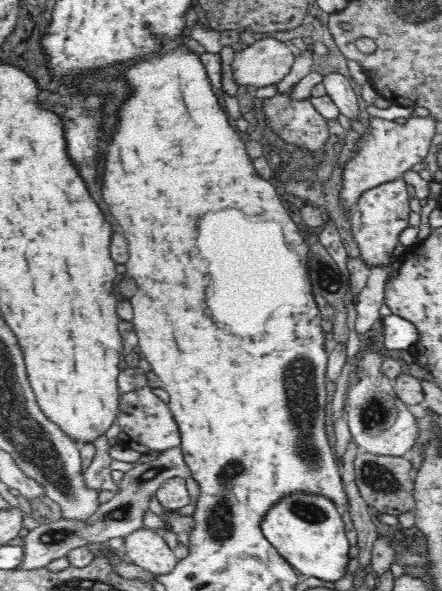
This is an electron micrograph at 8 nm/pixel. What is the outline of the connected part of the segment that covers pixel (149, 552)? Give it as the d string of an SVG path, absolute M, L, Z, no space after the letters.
M145 526L124 538L124 552L129 560L153 575L167 575L178 562L163 537Z

